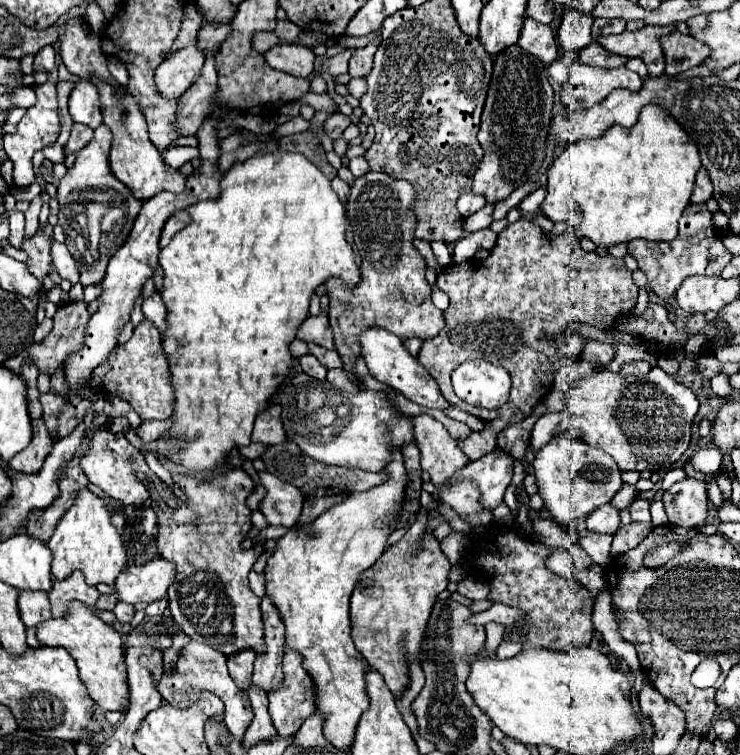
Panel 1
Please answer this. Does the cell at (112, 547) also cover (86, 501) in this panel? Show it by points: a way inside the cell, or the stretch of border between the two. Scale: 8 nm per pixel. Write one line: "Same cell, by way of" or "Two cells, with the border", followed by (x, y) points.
Same cell, by way of (101, 539)

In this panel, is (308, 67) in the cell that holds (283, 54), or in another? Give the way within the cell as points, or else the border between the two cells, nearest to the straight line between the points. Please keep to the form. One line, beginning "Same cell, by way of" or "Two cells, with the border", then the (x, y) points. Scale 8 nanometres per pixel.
Same cell, by way of (293, 56)

